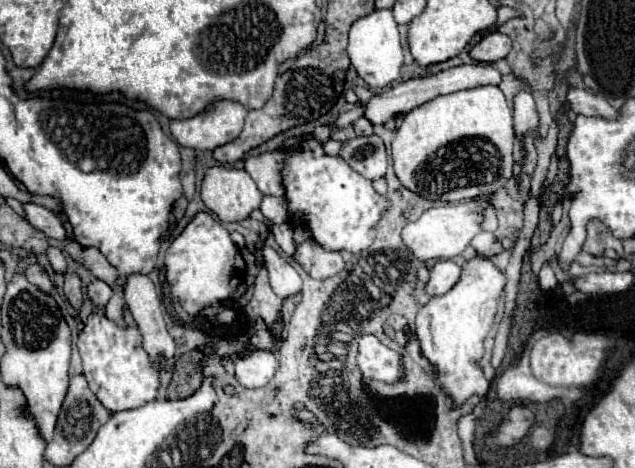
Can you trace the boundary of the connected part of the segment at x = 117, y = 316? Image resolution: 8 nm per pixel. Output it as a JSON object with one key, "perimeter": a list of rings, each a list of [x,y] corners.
{"perimeter":[[[122,277],[118,279],[118,285],[114,285],[114,297],[110,299],[104,315],[116,323],[118,327],[126,327],[126,321],[124,321],[124,297],[122,297]]]}

